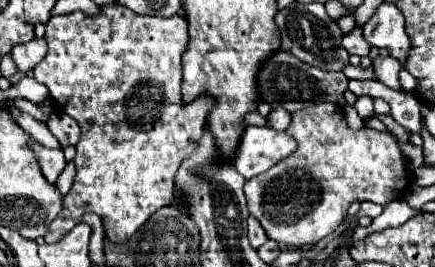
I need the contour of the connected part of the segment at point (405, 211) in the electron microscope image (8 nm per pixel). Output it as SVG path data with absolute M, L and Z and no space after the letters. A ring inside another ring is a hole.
M398 197L398 199L390 201L390 203L384 207L382 215L376 217L370 227L366 227L366 229L364 229L364 227L358 227L358 229L356 229L356 235L354 235L354 241L366 237L366 235L372 233L372 231L382 231L382 229L388 229L388 227L398 227L398 225L406 223L408 219L412 219L414 213L418 213L418 209L410 207L404 197Z

